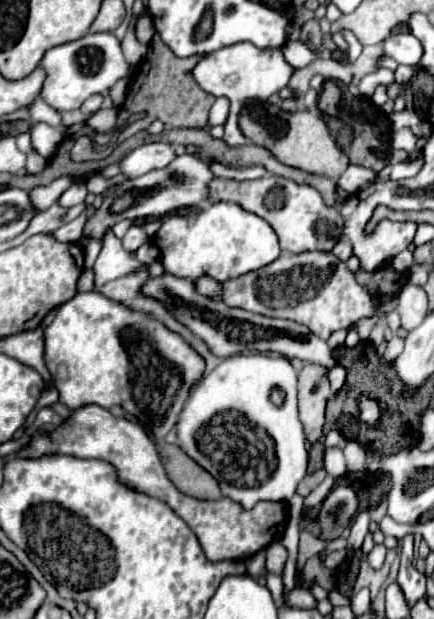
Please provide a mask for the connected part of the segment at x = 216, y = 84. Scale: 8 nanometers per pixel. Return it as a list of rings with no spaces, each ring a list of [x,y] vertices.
[[[237,43],[219,51],[209,53],[203,57],[197,67],[193,69],[193,75],[197,83],[211,95],[215,97],[227,97],[231,101],[231,111],[225,123],[225,137],[223,141],[227,145],[245,145],[247,139],[241,135],[238,126],[239,109],[247,99],[269,99],[273,93],[279,93],[283,87],[289,85],[295,69],[287,63],[285,55],[281,49],[257,49],[255,45],[249,43]]]

